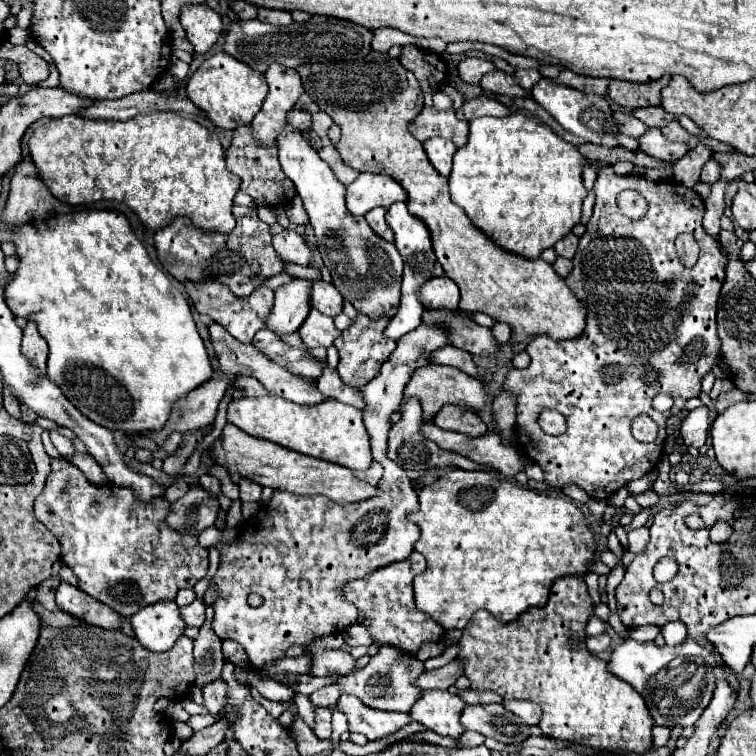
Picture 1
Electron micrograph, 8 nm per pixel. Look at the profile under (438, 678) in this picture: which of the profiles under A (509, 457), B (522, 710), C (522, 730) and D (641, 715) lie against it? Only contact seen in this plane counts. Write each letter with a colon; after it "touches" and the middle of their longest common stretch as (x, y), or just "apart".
A: apart
B: apart
C: apart
D: touches (463, 664)

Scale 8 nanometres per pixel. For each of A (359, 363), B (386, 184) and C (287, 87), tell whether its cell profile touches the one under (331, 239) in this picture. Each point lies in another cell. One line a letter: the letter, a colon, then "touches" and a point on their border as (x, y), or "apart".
A: touches (374, 319)
B: touches (348, 208)
C: touches (279, 131)

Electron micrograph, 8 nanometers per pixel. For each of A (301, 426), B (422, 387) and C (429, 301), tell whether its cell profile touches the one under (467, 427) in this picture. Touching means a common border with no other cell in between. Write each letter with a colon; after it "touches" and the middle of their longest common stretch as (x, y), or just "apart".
A: apart
B: touches (458, 405)
C: apart

